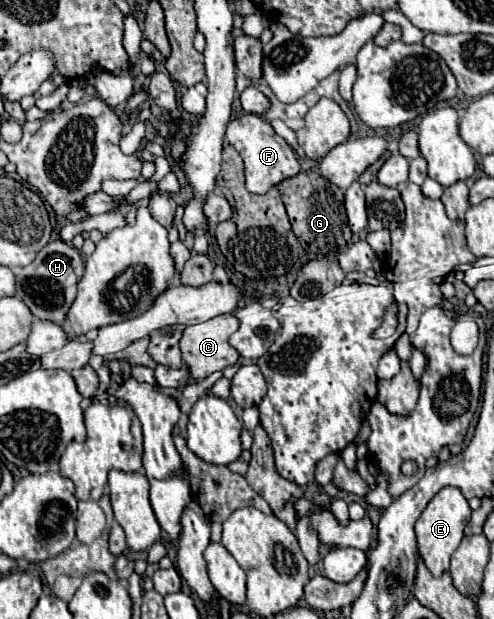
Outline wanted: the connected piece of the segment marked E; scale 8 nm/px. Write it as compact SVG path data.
M443 487L429 501L425 511L417 519L417 523L415 523L417 549L419 549L419 555L423 557L427 569L431 571L431 575L439 577L443 571L449 569L449 557L459 547L459 543L463 539L463 529L469 523L469 517L471 517L471 507L469 507L467 499L463 497L463 493L457 487Z

